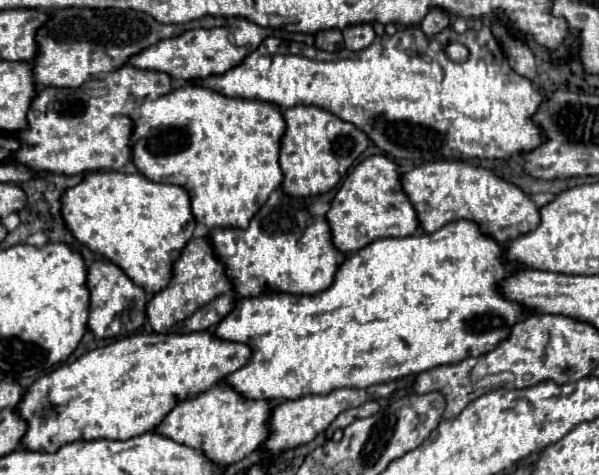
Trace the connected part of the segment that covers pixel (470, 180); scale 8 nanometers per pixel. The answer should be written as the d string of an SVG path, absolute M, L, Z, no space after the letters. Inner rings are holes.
M438 160L422 164L402 176L402 186L412 200L426 234L440 230L446 222L464 218L474 220L480 224L484 234L490 234L498 242L506 244L530 230L536 230L540 222L538 206L522 188L496 176L488 168L474 166L464 160Z

